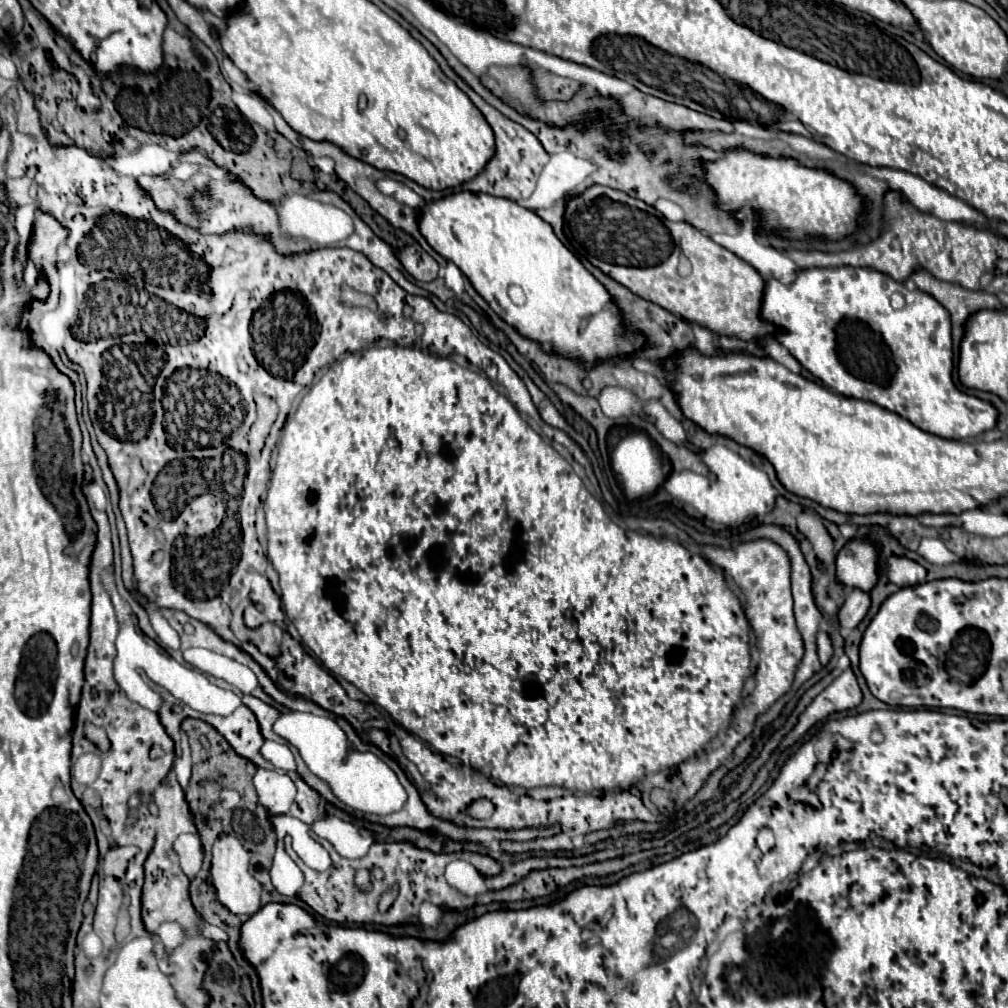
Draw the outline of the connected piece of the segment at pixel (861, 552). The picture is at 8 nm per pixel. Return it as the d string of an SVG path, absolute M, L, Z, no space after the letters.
M853 538L835 558L837 582L857 590L871 592L879 580L879 552L875 542Z

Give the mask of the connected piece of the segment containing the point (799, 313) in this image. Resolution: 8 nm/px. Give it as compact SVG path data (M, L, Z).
M839 266L801 270L791 286L783 286L779 280L767 280L761 316L781 328L781 334L775 334L777 342L783 344L805 370L843 396L875 402L907 418L917 428L951 440L975 438L997 426L997 408L987 400L965 394L953 382L949 312L933 296L907 288L903 282L889 278L889 274L873 268Z

